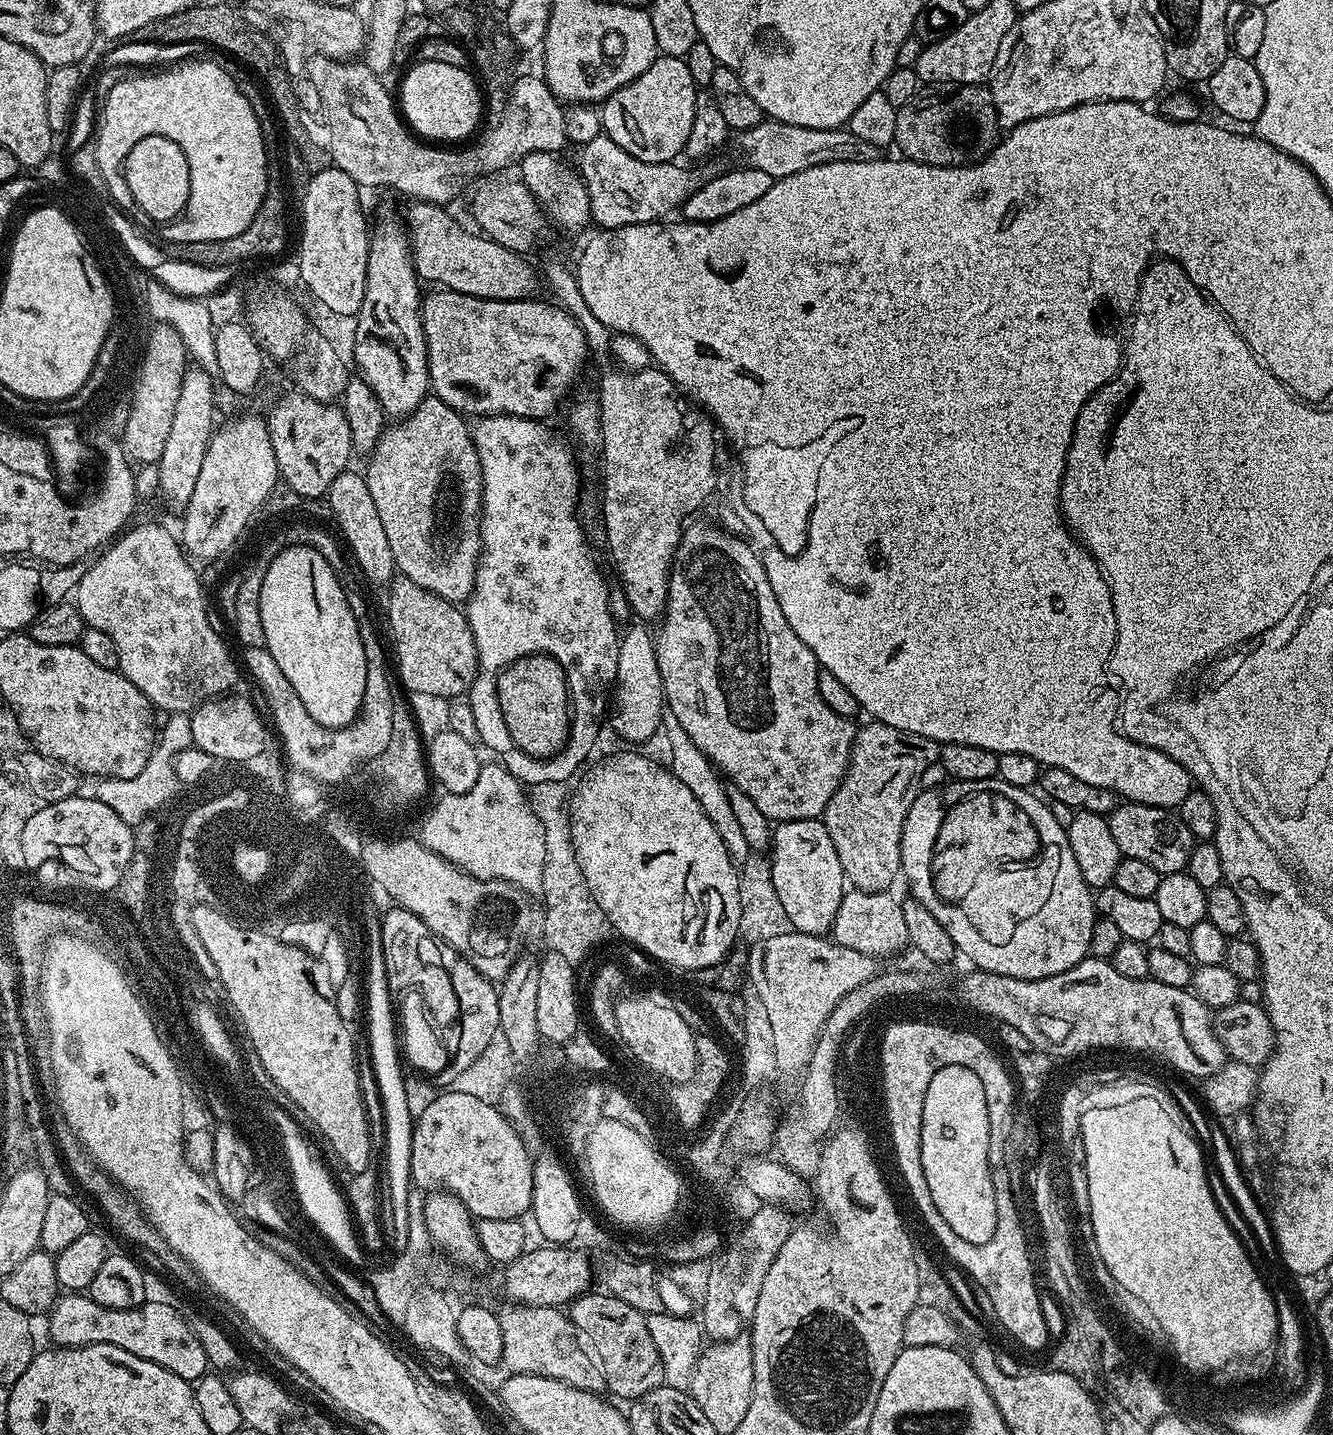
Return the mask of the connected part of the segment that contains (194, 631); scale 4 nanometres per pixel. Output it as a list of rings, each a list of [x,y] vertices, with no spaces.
[[[140,524],[137,528],[135,526],[129,527],[123,535],[111,541],[111,544],[105,547],[91,561],[91,563],[93,562],[92,565],[89,563],[85,567],[82,582],[78,582],[74,593],[74,607],[82,614],[85,625],[94,630],[102,630],[102,634],[106,634],[109,636],[110,642],[114,642],[118,671],[130,682],[134,682],[134,686],[138,686],[138,690],[142,690],[144,697],[161,713],[164,711],[164,714],[174,712],[191,713],[199,708],[200,705],[206,703],[207,700],[214,700],[231,693],[235,689],[232,687],[236,684],[236,664],[232,661],[232,656],[228,653],[228,648],[224,645],[223,638],[216,633],[216,628],[212,625],[211,618],[208,617],[208,604],[204,601],[204,588],[200,585],[200,580],[196,577],[195,570],[188,565],[190,560],[182,547],[181,541],[173,533],[172,536],[160,524]]]

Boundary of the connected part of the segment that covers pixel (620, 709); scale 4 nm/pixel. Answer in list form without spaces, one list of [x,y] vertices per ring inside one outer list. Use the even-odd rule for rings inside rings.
[[[636,622],[636,625],[620,637],[620,653],[618,654],[618,674],[616,683],[610,693],[610,717],[612,716],[612,728],[624,740],[629,740],[629,745],[639,746],[653,739],[655,732],[662,724],[662,717],[666,711],[664,699],[664,687],[662,686],[662,674],[658,674],[658,658],[656,657],[656,645],[651,631],[647,632],[645,625]]]

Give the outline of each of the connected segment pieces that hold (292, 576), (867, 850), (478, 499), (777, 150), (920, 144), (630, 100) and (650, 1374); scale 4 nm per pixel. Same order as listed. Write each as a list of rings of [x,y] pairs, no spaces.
[[[311,543],[289,544],[273,558],[262,578],[260,609],[262,630],[266,630],[264,647],[278,662],[278,670],[286,674],[286,682],[290,682],[294,694],[302,698],[310,716],[322,727],[342,728],[350,724],[359,714],[366,693],[366,654],[359,637],[359,623],[351,613],[350,602],[346,602],[337,569],[332,568]]]
[[[875,722],[860,724],[852,743],[852,753],[848,755],[848,769],[823,814],[826,830],[830,830],[830,842],[838,850],[838,862],[842,862],[845,881],[858,892],[887,892],[892,883],[902,876],[900,866],[900,843],[904,816],[908,812],[913,795],[921,791],[920,779],[926,766],[940,759],[941,745],[930,738],[898,730]]]
[[[429,394],[407,418],[401,419],[393,426],[385,427],[384,433],[378,438],[374,450],[367,457],[368,469],[363,469],[362,475],[370,490],[370,498],[374,498],[374,506],[378,510],[378,518],[382,518],[382,527],[386,529],[386,542],[390,542],[390,554],[394,554],[397,573],[401,577],[416,582],[424,591],[432,591],[434,595],[453,602],[467,601],[472,595],[472,587],[476,581],[476,568],[480,564],[480,503],[482,502],[481,462],[477,448],[473,444],[471,429],[465,417],[452,407],[446,406],[435,396]]]
[[[765,118],[761,120],[758,126],[750,126],[746,130],[736,132],[735,135],[731,137],[730,144],[731,146],[733,145],[736,147],[737,154],[744,159],[741,161],[743,161],[747,167],[762,170],[764,173],[770,174],[773,180],[781,180],[790,174],[798,174],[798,170],[810,170],[810,166],[826,166],[826,162],[866,162],[867,160],[879,160],[882,156],[881,149],[870,146],[870,142],[866,142],[862,138],[854,138],[854,134],[849,132],[847,127],[831,128],[830,130],[814,130],[810,126],[790,126],[786,122],[778,122],[777,120],[771,118]]]
[[[961,84],[945,92],[945,96],[917,95],[906,106],[896,109],[895,147],[900,147],[901,157],[920,164],[943,168],[977,164],[994,151],[1002,136],[991,87]]]
[[[657,55],[656,60],[634,82],[614,90],[599,109],[603,135],[609,136],[626,154],[642,158],[642,162],[666,164],[684,151],[694,123],[696,80],[688,69],[687,59]]]
[[[589,1290],[572,1301],[570,1315],[577,1332],[594,1349],[609,1393],[612,1391],[624,1402],[631,1402],[664,1384],[662,1358],[658,1358],[658,1346],[654,1346],[654,1338],[650,1338],[645,1313],[634,1310],[634,1306],[626,1306],[622,1298],[610,1296],[603,1290]]]

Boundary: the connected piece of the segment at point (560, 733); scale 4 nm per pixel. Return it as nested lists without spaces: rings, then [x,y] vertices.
[[[544,653],[523,656],[497,676],[496,689],[510,736],[532,757],[552,757],[564,748],[571,728],[568,681],[561,664]]]

